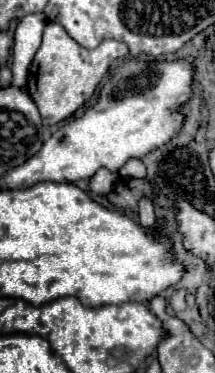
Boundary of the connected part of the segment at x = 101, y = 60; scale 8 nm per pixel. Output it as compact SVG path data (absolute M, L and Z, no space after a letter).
M48 22L44 28L42 46L38 48L28 70L28 94L32 96L32 100L40 110L42 124L46 126L58 124L70 118L78 108L82 108L94 96L94 90L108 72L110 64L118 58L124 58L126 54L128 48L118 40L104 40L98 48L88 50L76 44L60 24Z

